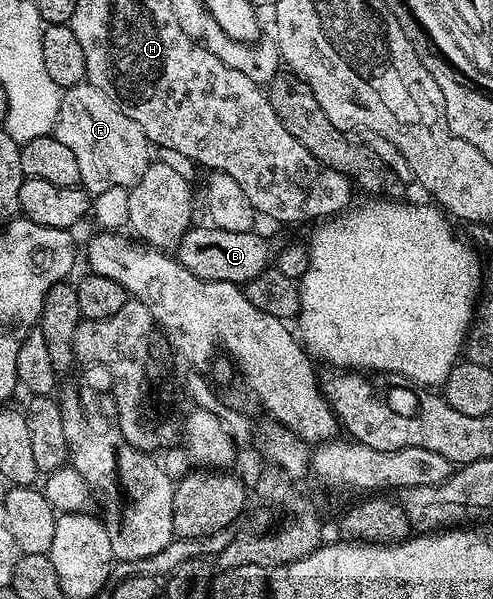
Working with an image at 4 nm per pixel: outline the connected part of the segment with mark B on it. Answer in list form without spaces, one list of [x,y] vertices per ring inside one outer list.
[[[192,226],[177,245],[177,259],[185,270],[197,274],[202,280],[216,280],[217,282],[233,282],[246,286],[257,274],[266,268],[272,267],[273,252],[271,244],[263,236],[258,236],[258,231],[230,232],[214,226],[198,228]]]

